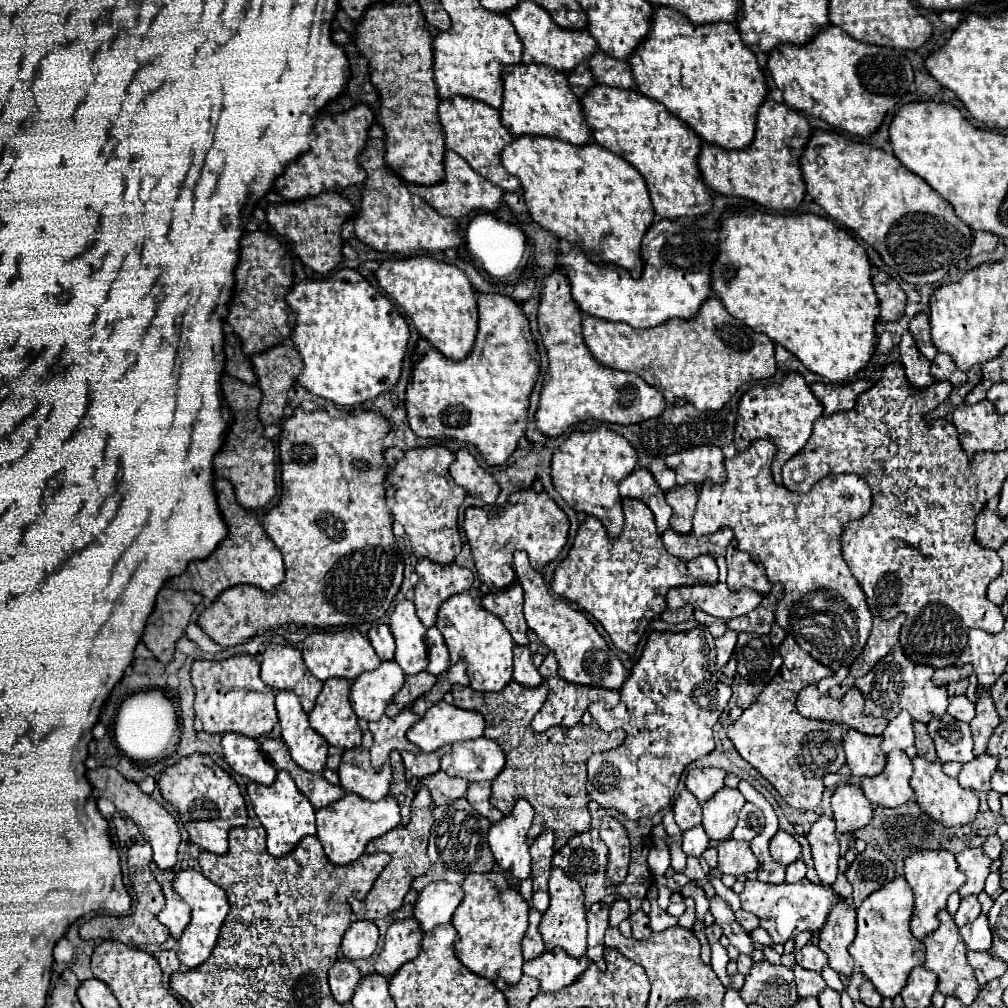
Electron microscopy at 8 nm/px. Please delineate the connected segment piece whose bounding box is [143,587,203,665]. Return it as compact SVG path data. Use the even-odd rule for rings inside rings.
M165 587L159 591L155 609L147 621L143 643L161 663L169 663L175 655L175 643L183 637L195 607L203 595L195 591L175 591Z

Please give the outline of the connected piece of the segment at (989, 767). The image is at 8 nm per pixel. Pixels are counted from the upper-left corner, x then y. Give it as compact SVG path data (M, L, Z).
M983 753L981 757L975 757L971 763L963 765L957 781L965 789L989 793L991 791L991 775L995 773L995 769L997 769L997 759Z

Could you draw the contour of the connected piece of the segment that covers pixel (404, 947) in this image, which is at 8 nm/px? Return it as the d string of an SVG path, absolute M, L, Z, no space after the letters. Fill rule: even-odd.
M415 919L395 921L387 929L387 937L381 953L375 959L375 971L385 979L391 979L401 965L415 959L421 951L421 927Z

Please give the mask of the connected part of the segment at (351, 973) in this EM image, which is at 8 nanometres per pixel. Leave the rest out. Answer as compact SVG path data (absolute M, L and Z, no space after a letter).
M337 961L329 969L329 987L337 1003L347 1003L353 997L355 985L359 983L361 973L351 961Z

